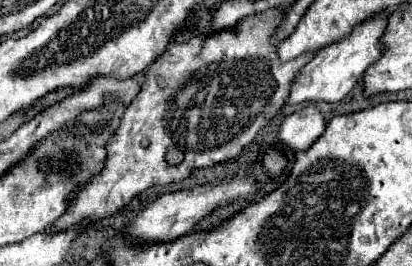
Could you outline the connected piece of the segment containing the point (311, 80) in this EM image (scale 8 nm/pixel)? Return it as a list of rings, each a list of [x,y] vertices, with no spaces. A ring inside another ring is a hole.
[[[388,17],[362,23],[362,27],[358,27],[358,31],[350,35],[350,39],[342,39],[342,43],[334,43],[334,47],[326,47],[326,51],[314,55],[292,81],[292,89],[286,99],[286,105],[298,105],[304,101],[312,101],[312,103],[342,101],[350,93],[350,89],[358,83],[362,73],[380,57],[380,37],[384,33],[386,21]]]

